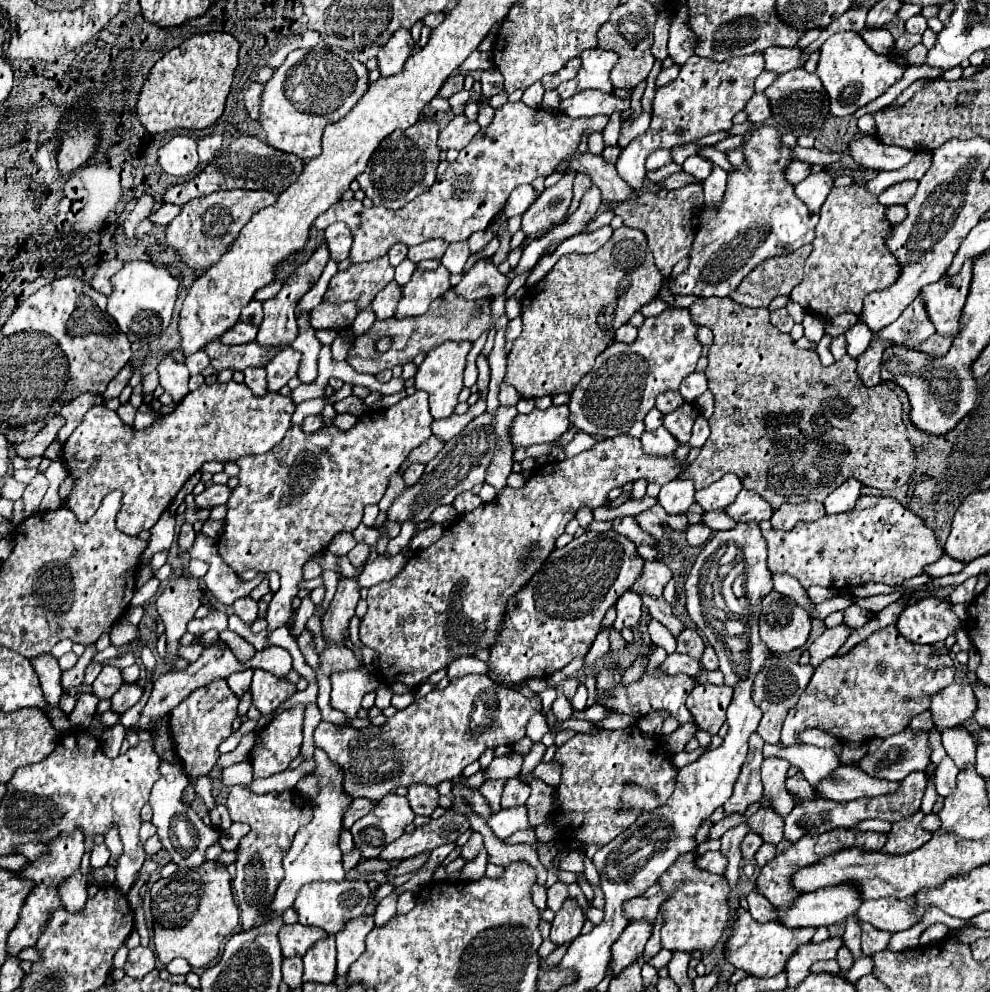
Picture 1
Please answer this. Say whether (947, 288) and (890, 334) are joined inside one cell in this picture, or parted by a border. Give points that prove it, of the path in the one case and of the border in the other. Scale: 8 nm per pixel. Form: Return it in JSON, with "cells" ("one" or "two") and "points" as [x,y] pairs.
{"cells":"two","points":[[921,292],[922,301],[925,301],[927,314],[929,314],[930,321],[934,324],[934,329],[937,329],[937,333]]}

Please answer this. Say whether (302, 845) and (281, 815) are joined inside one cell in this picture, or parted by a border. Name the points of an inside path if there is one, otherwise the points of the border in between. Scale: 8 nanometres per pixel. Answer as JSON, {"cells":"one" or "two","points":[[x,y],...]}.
{"cells":"two","points":[[276,893],[282,879],[285,877],[284,866],[282,865],[283,858],[289,851],[295,834],[312,820],[312,803],[310,803],[310,799]]}

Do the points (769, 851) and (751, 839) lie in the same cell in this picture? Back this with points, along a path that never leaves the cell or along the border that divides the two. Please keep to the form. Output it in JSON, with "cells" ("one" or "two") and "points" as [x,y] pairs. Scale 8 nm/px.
{"cells":"two","points":[[753,862],[757,850],[759,850],[759,848],[761,848],[761,846],[764,843]]}

